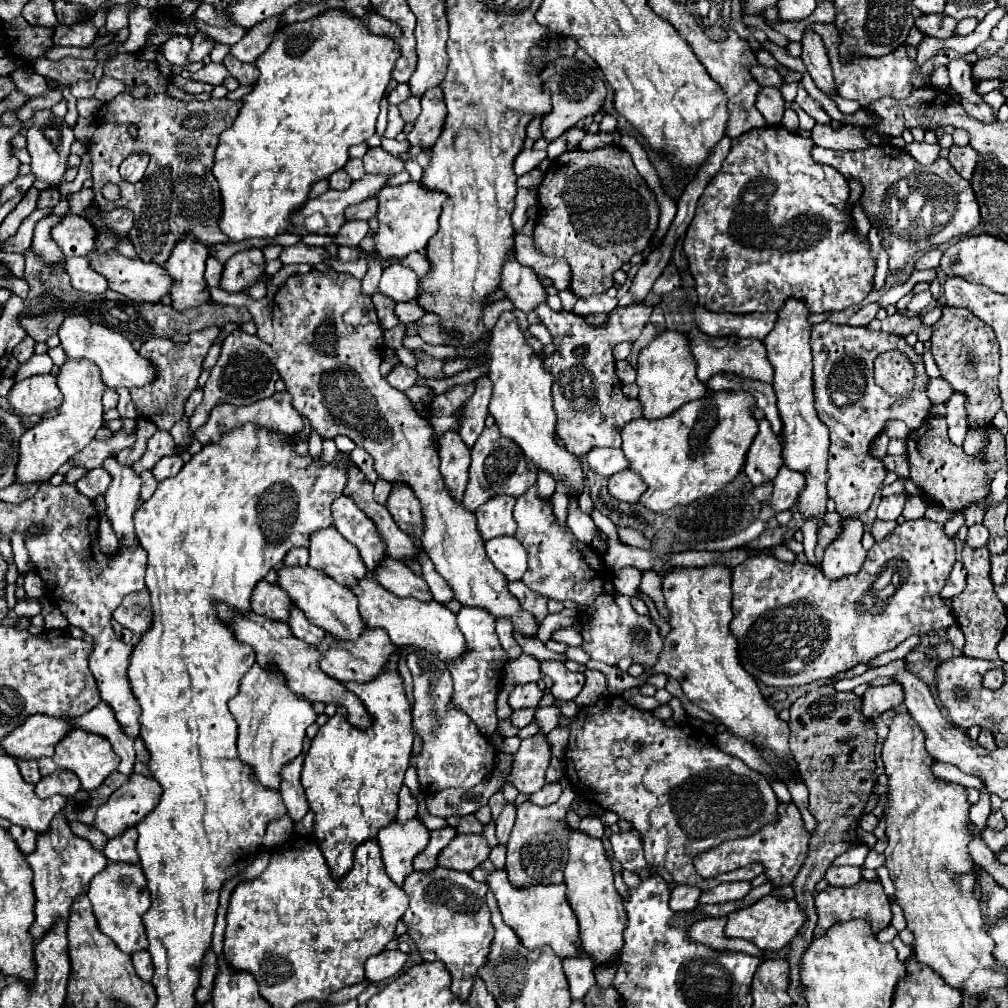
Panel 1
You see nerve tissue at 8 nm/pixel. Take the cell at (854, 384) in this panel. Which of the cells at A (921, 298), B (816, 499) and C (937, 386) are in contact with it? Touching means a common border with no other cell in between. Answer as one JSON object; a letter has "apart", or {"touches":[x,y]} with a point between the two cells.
{"A":"apart","B":{"touches":[818,415]},"C":{"touches":[926,393]}}

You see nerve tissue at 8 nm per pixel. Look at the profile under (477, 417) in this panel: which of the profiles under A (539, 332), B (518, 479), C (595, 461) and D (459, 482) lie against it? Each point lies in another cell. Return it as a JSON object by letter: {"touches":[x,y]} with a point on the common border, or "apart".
{"A":"apart","B":{"touches":[478,437]},"C":"apart","D":{"touches":[463,442]}}

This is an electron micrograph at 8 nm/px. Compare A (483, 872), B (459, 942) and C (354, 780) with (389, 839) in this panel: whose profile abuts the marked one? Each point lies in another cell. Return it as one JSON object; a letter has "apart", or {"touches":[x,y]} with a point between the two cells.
{"A":"apart","B":{"touches":[405,877]},"C":{"touches":[383,827]}}

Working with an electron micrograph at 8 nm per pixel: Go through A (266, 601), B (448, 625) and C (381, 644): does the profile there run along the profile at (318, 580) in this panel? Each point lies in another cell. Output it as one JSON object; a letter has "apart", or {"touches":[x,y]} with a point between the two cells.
{"A":{"touches":[284,592]},"B":{"touches":[357,606]},"C":{"touches":[351,639]}}

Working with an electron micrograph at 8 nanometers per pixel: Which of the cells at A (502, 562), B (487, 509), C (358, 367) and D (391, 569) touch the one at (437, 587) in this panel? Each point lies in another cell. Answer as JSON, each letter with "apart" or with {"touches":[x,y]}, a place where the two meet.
{"A":"apart","B":"apart","C":{"touches":[437,571]},"D":{"touches":[427,587]}}

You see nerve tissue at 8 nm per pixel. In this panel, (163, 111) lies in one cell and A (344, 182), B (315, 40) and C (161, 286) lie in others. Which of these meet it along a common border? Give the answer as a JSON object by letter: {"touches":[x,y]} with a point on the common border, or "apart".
{"A":"apart","B":{"touches":[215,176]},"C":{"touches":[150,262]}}

